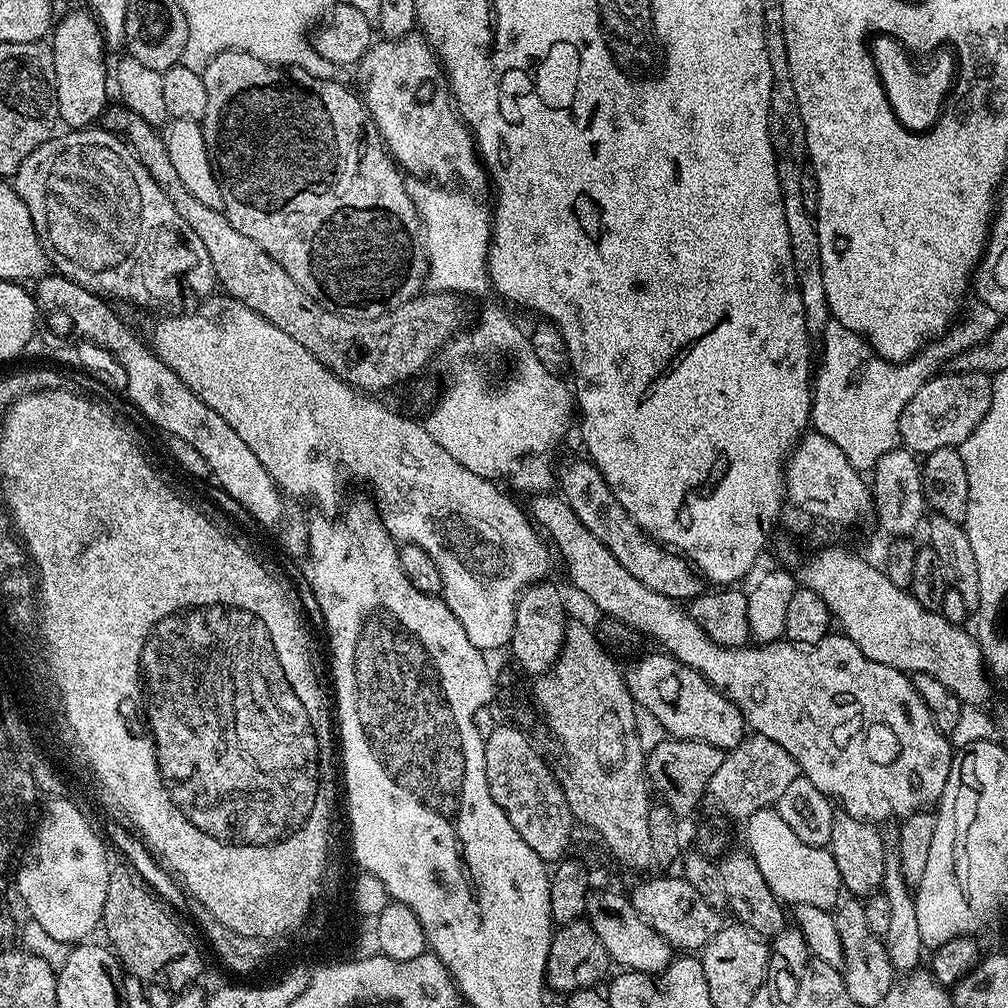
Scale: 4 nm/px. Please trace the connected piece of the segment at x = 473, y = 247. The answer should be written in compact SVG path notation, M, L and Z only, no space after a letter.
M416 182L408 193L420 215L422 247L428 258L427 287L433 292L454 292L468 298L486 292L490 286L488 266L492 238L489 213L484 213L483 206L475 204L469 193L452 186Z

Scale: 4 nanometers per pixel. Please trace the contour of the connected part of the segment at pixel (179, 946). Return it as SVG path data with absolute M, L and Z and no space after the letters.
M113 863L109 870L109 881L106 889L106 900L102 919L102 932L108 935L107 943L116 954L125 973L136 976L148 986L163 986L165 989L184 990L192 983L200 972L200 952L192 941L190 933L184 929L184 924L179 920L177 909L167 903L138 872L127 863Z

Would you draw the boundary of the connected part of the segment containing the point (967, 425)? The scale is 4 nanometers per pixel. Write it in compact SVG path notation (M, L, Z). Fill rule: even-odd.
M949 371L947 374L939 374L927 380L925 385L910 402L907 402L905 409L902 410L900 418L900 439L903 447L913 454L927 454L934 450L943 448L954 448L959 446L963 440L970 438L982 418L986 418L986 410L990 410L992 401L992 381L983 372L958 372Z

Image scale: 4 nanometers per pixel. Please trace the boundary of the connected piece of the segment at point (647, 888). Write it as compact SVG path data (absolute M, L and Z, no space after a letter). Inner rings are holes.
M680 874L646 881L630 892L630 899L640 917L654 926L654 930L662 934L662 938L666 938L676 950L703 950L710 938L714 938L714 934L718 934L722 927L721 913L710 906Z

